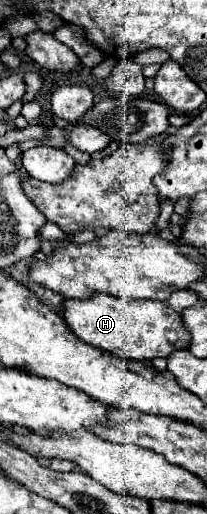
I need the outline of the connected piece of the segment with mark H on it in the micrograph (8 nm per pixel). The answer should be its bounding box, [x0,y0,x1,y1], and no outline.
[64,295,190,361]

